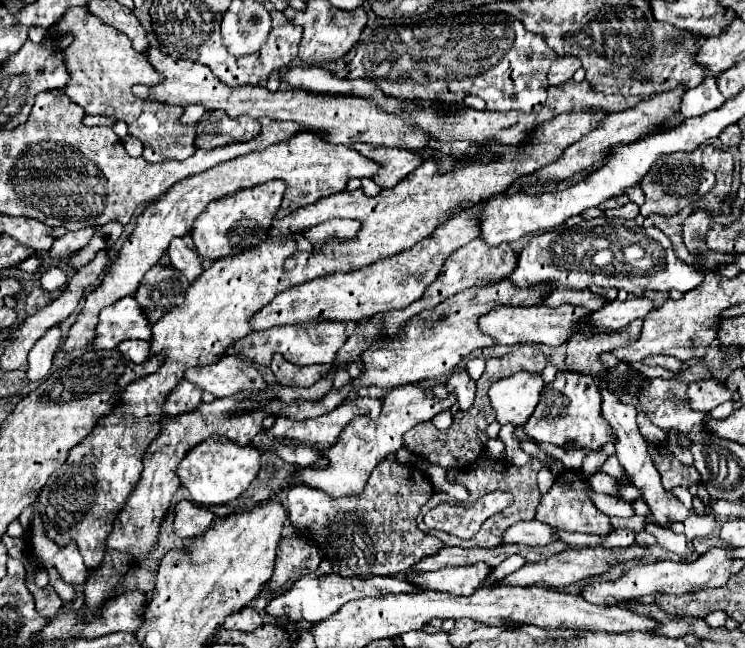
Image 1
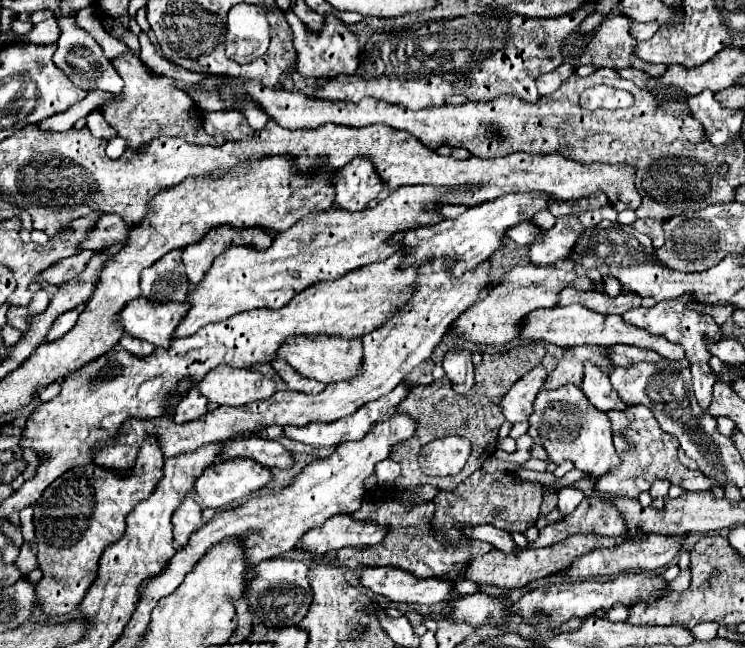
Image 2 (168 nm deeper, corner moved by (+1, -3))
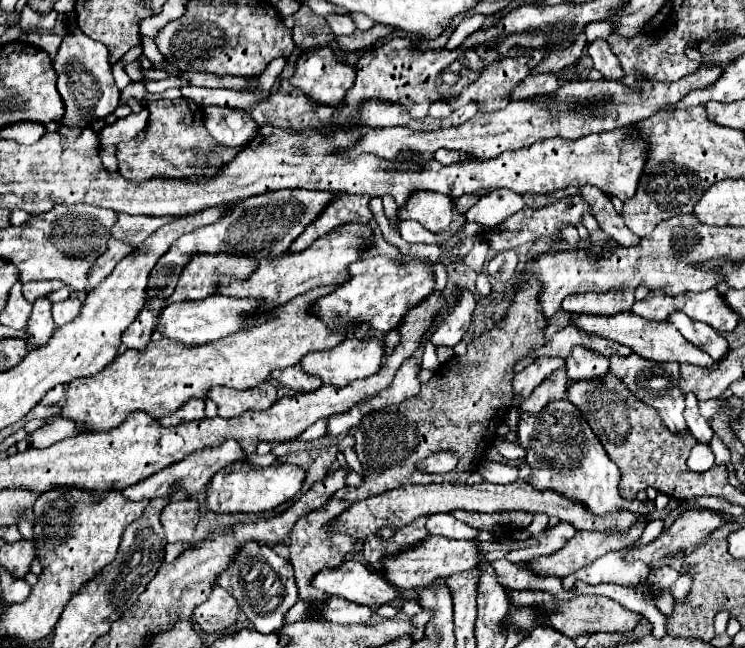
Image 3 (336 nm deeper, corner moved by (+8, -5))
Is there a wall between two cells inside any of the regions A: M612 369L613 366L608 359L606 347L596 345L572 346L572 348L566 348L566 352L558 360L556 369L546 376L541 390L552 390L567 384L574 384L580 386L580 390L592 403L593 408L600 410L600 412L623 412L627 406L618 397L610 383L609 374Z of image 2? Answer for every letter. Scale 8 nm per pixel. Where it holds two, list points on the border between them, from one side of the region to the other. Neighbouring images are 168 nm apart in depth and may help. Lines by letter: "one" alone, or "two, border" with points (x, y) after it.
A: two, border (608, 374), (588, 359), (582, 365), (583, 376), (580, 386)

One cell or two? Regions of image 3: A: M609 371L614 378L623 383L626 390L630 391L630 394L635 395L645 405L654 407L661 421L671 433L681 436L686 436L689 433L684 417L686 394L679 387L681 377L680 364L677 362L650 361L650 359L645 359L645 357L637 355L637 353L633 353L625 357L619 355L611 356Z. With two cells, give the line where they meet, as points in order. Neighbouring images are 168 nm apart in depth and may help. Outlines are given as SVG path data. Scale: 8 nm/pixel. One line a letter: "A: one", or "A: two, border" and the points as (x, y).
A: one

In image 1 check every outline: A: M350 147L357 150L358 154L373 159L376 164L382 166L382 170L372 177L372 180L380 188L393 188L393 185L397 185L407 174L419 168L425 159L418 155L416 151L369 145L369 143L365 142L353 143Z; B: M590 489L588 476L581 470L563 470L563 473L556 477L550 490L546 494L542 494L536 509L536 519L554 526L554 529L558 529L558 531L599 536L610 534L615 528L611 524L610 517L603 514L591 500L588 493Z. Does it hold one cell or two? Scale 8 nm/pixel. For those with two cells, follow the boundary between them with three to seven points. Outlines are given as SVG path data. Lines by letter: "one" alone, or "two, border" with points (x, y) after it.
A: one
B: one

